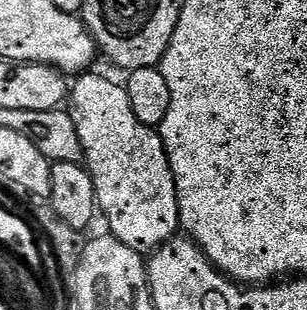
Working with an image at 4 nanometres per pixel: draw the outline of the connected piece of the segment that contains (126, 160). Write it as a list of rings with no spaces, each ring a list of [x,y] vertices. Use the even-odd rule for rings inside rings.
[[[83,73],[70,84],[69,110],[73,125],[77,125],[77,137],[81,137],[83,163],[93,177],[95,202],[101,219],[107,222],[106,230],[115,236],[121,245],[140,253],[150,253],[165,245],[180,234],[177,189],[171,166],[163,148],[163,139],[158,130],[141,125],[129,105],[129,93],[122,82],[114,83],[103,75]]]

